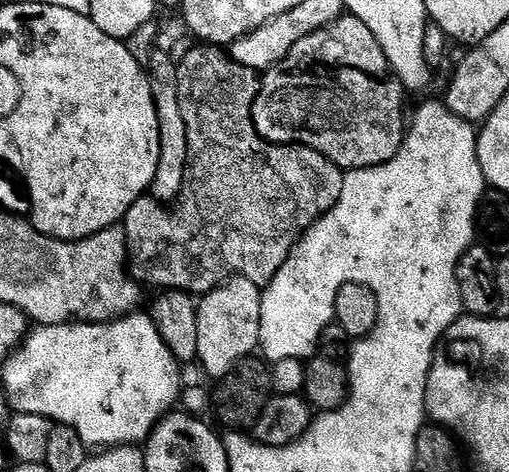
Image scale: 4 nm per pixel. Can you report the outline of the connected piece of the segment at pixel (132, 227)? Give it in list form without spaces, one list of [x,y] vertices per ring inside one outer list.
[[[194,44],[183,58],[177,59],[178,83],[180,84],[180,112],[184,116],[184,124],[188,128],[188,156],[184,160],[186,175],[182,178],[182,191],[178,194],[178,203],[169,210],[161,206],[151,196],[144,196],[128,208],[124,221],[120,228],[126,234],[126,252],[128,255],[128,269],[135,282],[143,287],[163,286],[166,290],[191,290],[197,296],[205,296],[211,290],[217,289],[231,276],[252,280],[260,288],[269,287],[271,280],[280,272],[280,268],[288,260],[290,253],[294,251],[303,234],[309,231],[318,219],[328,213],[340,200],[340,192],[344,192],[344,180],[346,175],[332,160],[325,158],[320,152],[316,152],[307,146],[280,146],[277,142],[268,142],[256,132],[254,127],[254,101],[258,95],[260,75],[253,65],[245,66],[234,58],[229,58],[225,49],[209,44]]]

